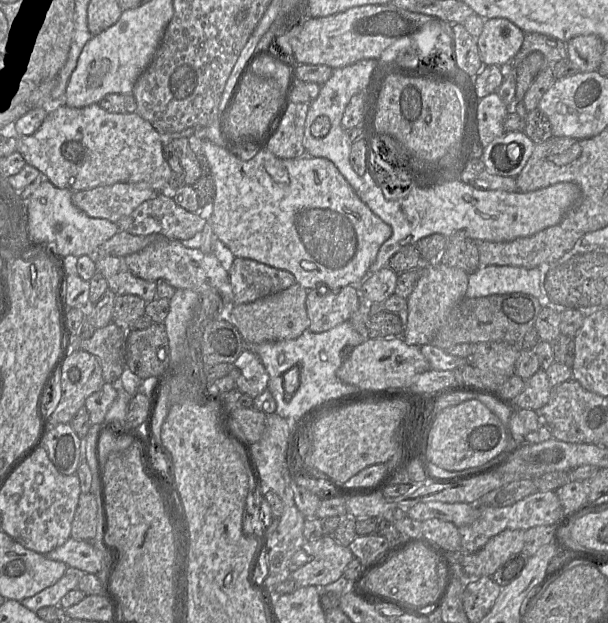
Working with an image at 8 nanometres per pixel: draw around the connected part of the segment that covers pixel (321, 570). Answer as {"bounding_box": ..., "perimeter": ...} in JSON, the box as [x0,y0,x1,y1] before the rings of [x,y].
{"bounding_box":[290,535,354,587],"perimeter":[[[332,535],[306,541],[290,560],[291,578],[300,587],[324,587],[337,581],[354,556]]]}

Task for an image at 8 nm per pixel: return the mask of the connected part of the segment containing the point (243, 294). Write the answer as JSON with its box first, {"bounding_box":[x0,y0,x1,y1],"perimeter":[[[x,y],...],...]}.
{"bounding_box":[229,258,296,304],"perimeter":[[[237,258],[229,269],[233,304],[245,304],[285,290],[296,283],[292,273],[253,259]]]}

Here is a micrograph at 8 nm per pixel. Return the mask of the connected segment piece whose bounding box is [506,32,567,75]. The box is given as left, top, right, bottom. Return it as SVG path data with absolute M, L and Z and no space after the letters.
M525 33L520 49L509 62L506 70L514 75L514 69L528 54L534 51L543 55L547 65L554 65L567 58L566 42L540 33Z

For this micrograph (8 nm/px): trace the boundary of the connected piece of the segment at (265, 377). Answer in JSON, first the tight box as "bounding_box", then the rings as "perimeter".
{"bounding_box":[230,348,269,398],"perimeter":[[[245,348],[233,363],[230,375],[236,387],[252,398],[256,398],[268,389],[269,374],[260,357],[251,349]]]}

